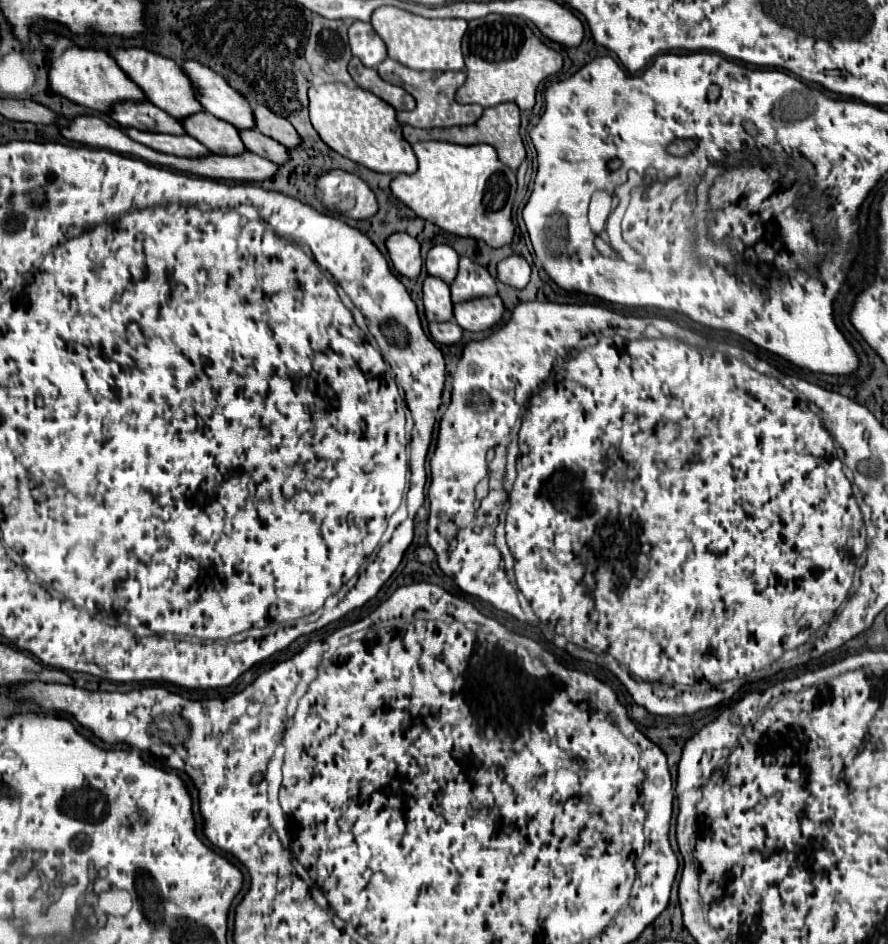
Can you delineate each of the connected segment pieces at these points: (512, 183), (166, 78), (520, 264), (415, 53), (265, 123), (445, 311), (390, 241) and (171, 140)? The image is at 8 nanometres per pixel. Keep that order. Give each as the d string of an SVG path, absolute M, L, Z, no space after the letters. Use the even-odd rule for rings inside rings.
M426 141L414 143L412 149L418 157L418 171L392 179L390 189L396 199L408 205L418 217L448 233L482 239L490 247L502 247L512 241L512 203L516 197L516 177L512 169L500 163L492 145L466 147L444 141Z
M120 47L120 49L112 49L110 55L120 65L120 69L144 91L146 99L152 105L160 107L162 111L170 113L176 119L188 117L188 115L200 111L200 103L192 95L192 83L188 81L188 77L184 77L184 71L172 59L162 57L162 55L142 49L142 47L128 47L128 49Z
M512 255L512 257L506 257L504 261L498 263L498 277L502 283L510 285L510 287L516 287L516 289L524 289L526 283L530 281L530 263L520 257L520 255Z
M378 7L372 13L372 27L382 37L388 57L418 71L462 71L464 57L460 41L466 33L464 19L424 19L398 7Z
M264 105L254 107L254 125L260 133L276 139L284 147L292 147L292 145L296 145L296 141L300 141L296 137L296 131L292 129L292 125L288 125L288 121L284 121L284 117L276 117Z
M428 275L424 279L422 301L424 301L424 313L426 313L428 321L450 321L450 319L454 319L450 289L448 289L448 283L444 283L440 277Z
M392 233L386 239L386 249L392 259L394 269L404 277L418 277L422 269L422 257L420 257L420 243L410 237L408 233Z
M124 129L130 139L162 151L162 153L172 153L178 157L198 157L200 153L210 153L200 145L196 139L188 135L168 135L168 133L150 133L150 131L140 131L140 129Z

